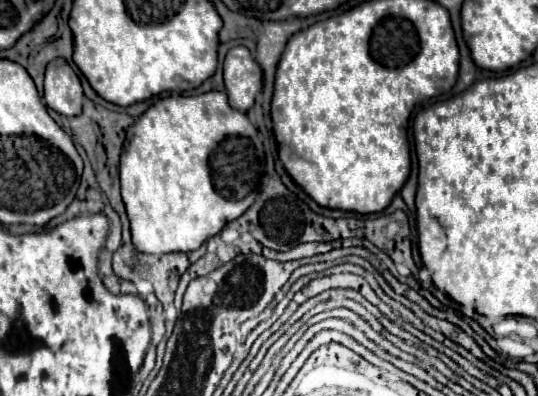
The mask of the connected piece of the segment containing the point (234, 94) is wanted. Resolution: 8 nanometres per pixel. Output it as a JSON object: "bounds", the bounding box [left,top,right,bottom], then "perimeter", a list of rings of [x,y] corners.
{"bounds":[224,45,262,111],"perimeter":[[[242,45],[232,47],[224,59],[224,85],[230,105],[248,111],[262,89],[262,69]]]}

